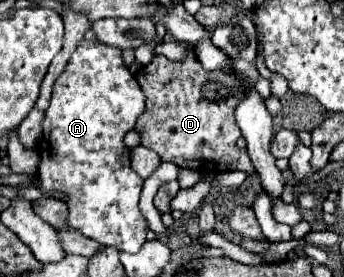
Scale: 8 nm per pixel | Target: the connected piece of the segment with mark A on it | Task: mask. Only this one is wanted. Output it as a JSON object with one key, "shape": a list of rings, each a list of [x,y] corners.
{"shape":[[[82,40],[66,64],[64,72],[54,82],[52,102],[46,110],[44,118],[44,136],[38,144],[40,166],[38,166],[38,186],[42,196],[54,198],[56,192],[64,194],[64,202],[68,204],[68,228],[80,232],[86,238],[98,240],[104,246],[114,246],[120,252],[138,252],[146,242],[148,222],[138,208],[142,178],[130,166],[130,148],[124,144],[126,132],[134,130],[136,118],[144,110],[142,88],[136,78],[124,66],[122,52],[118,48],[106,48],[106,44]]]}

